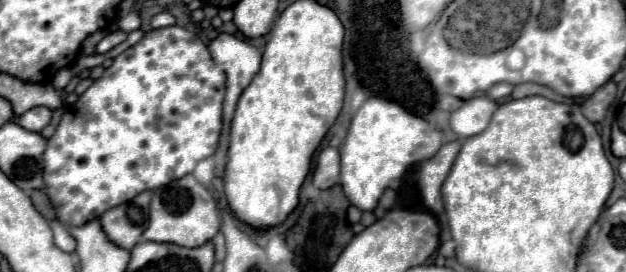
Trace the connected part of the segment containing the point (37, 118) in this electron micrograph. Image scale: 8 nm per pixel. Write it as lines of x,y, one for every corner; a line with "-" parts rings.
39,106
39,108
31,108
31,110
27,110
25,114
21,114
21,116
17,118
17,124
23,126
25,130
41,132
41,130
49,124
49,120
51,120
51,110

